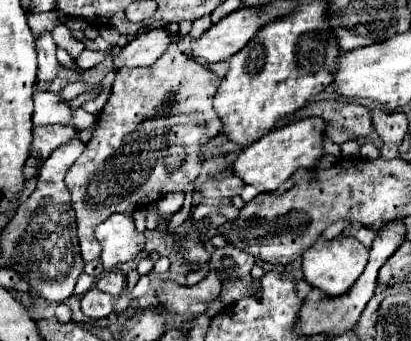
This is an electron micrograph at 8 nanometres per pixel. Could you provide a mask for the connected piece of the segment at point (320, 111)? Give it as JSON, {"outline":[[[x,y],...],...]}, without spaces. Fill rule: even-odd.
{"outline":[[[310,101],[296,113],[278,119],[276,125],[282,127],[292,121],[300,121],[304,117],[320,117],[326,121],[326,135],[334,143],[358,141],[372,133],[370,109],[364,105],[352,105],[346,101]]]}

